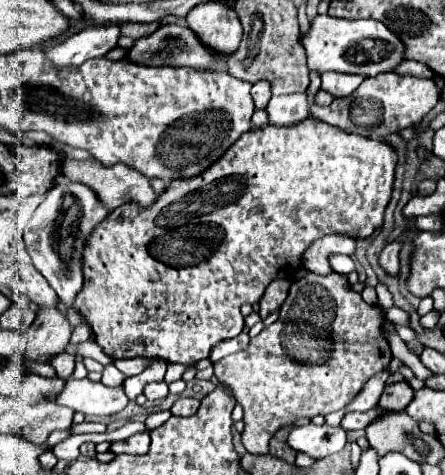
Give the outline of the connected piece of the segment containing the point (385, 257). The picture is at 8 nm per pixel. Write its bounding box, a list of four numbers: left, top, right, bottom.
[379,242,401,276]

